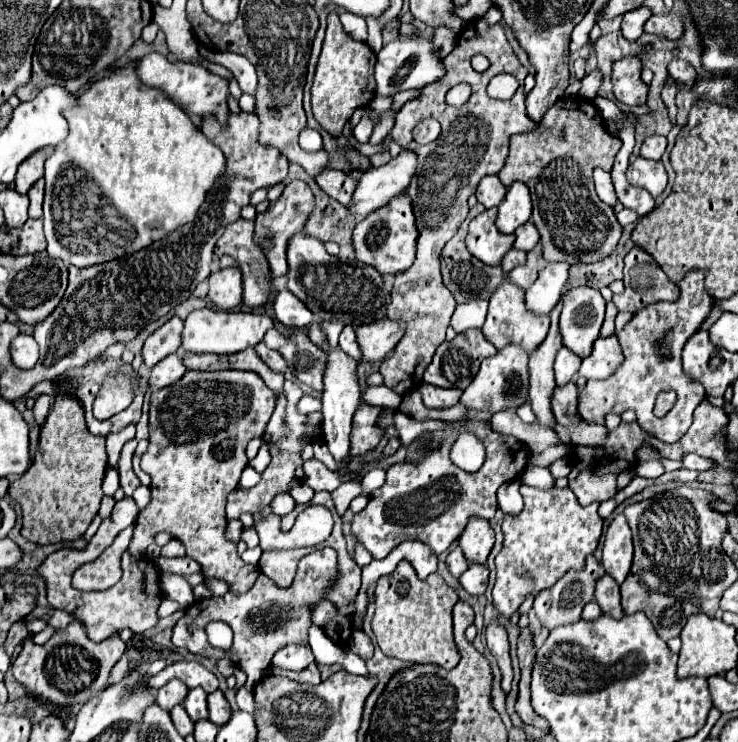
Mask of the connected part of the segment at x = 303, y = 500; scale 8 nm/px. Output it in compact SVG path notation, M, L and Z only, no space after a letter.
M302 482L302 484L294 486L294 488L290 488L290 496L296 500L296 504L308 504L312 500L312 496L314 496L314 490L306 482Z

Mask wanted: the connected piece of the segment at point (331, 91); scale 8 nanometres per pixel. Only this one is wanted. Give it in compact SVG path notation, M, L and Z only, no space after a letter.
M330 12L322 54L318 58L316 76L312 84L312 112L318 124L334 138L342 136L342 130L354 114L354 110L364 108L372 102L376 88L374 64L376 54L372 52L372 48L366 42L358 42L352 36L348 36L338 20L338 14Z

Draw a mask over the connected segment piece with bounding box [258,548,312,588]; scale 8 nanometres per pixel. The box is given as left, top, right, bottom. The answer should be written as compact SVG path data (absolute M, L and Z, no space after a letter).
M296 548L296 550L266 550L260 558L260 570L278 586L286 588L292 584L298 560L306 556L312 548Z

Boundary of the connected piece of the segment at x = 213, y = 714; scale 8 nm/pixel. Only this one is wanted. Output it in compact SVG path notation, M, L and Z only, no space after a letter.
M220 690L212 692L208 696L208 720L214 722L216 726L220 726L220 724L226 724L230 714L232 714L232 710L230 710L230 704L224 698L224 694Z

